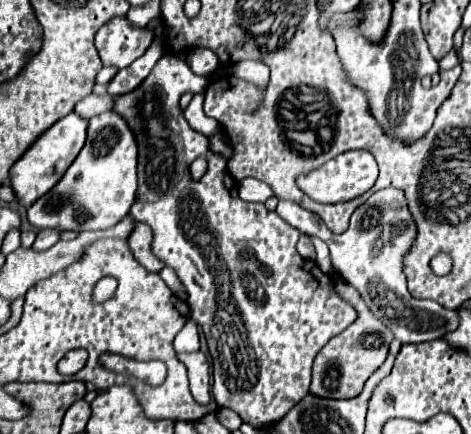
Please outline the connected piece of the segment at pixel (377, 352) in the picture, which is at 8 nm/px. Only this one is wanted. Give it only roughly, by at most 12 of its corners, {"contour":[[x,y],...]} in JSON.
{"contour":[[333,279],[359,319],[313,361],[311,395],[353,399],[383,365],[389,327]]}

